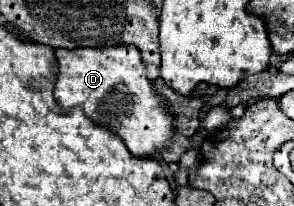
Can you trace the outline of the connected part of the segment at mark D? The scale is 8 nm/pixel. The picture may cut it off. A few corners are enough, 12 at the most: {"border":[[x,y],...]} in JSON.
{"border":[[136,47],[58,49],[54,97],[138,159],[174,115]]}

